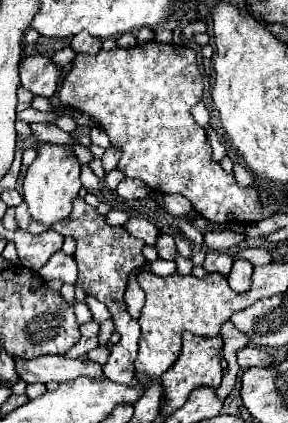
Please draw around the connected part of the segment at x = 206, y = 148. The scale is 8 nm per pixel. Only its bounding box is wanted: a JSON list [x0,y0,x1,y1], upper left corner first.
[58,42,270,224]

